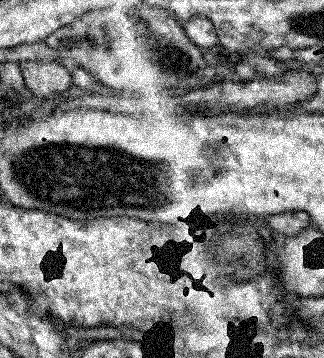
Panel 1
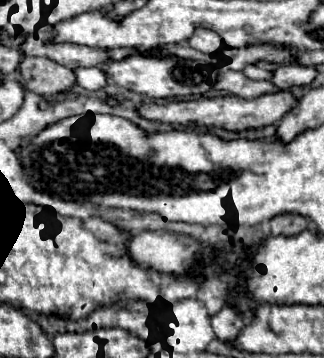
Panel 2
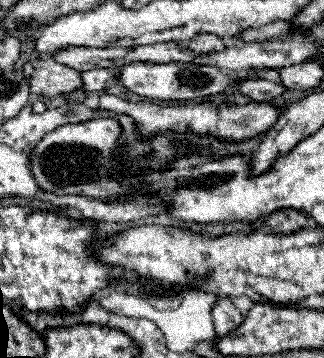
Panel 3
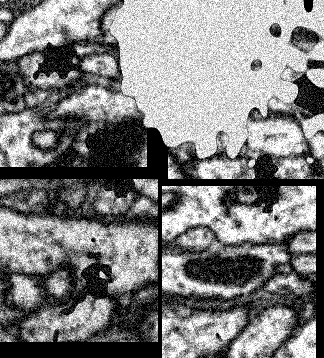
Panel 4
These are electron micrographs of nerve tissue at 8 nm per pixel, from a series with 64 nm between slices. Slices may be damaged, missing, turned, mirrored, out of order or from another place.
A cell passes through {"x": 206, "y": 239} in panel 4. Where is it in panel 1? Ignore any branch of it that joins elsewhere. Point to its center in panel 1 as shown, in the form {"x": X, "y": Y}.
{"x": 200, "y": 29}

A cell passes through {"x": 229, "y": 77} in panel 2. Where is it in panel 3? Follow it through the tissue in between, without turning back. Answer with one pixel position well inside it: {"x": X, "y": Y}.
{"x": 262, "y": 91}

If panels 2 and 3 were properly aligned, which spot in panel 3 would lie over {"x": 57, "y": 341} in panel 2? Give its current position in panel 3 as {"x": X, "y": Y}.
{"x": 57, "y": 341}

